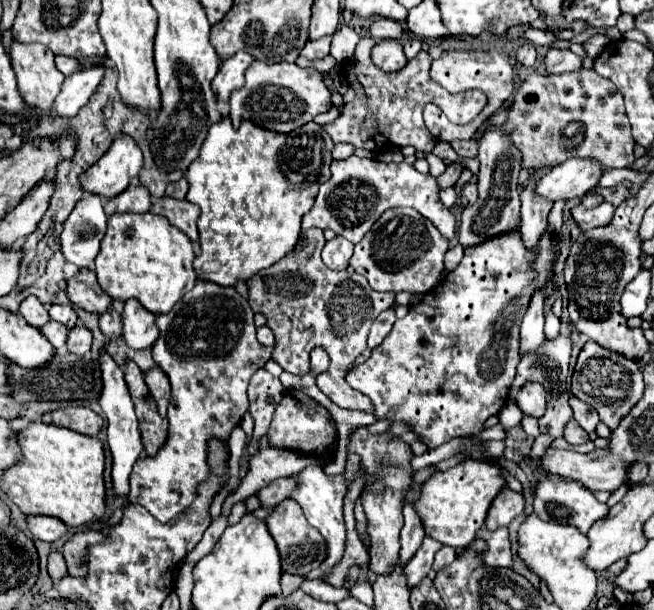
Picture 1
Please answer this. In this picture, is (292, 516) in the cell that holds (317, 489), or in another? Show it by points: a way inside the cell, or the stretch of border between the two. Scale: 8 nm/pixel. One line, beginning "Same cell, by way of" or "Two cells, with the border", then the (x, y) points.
Two cells, with the border (290, 497), (290, 499), (296, 500), (301, 505), (309, 524), (317, 528), (326, 542), (325, 561), (320, 567), (315, 568), (304, 577)

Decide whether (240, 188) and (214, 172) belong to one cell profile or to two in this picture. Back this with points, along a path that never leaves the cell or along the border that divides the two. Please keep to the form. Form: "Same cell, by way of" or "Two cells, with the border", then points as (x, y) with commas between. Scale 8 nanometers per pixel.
Same cell, by way of (227, 176), (224, 170)

